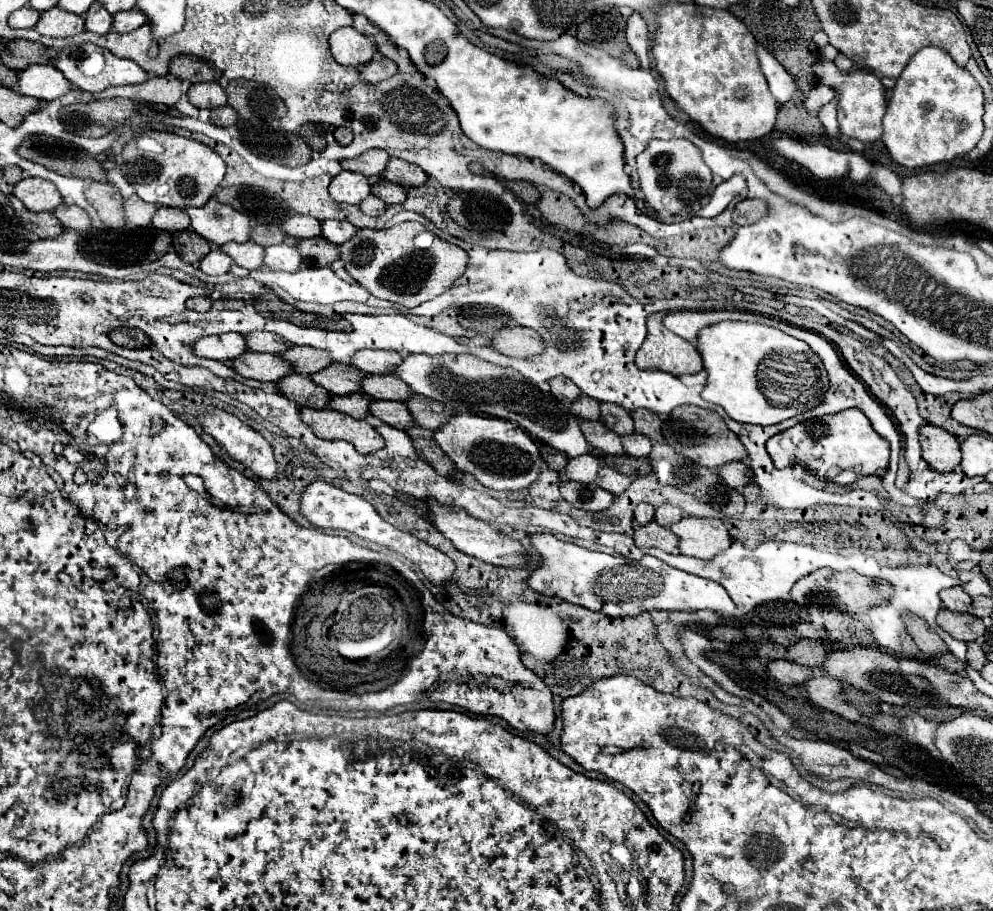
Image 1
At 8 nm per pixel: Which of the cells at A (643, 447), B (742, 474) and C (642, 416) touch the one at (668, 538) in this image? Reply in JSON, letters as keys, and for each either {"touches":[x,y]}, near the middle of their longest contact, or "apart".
{"A":"apart","B":"apart","C":"apart"}

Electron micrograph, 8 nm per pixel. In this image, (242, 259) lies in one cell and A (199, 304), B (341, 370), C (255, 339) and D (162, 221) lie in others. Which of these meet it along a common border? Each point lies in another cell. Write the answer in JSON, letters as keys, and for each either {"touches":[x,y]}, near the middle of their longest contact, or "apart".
{"A":"apart","B":"apart","C":"apart","D":"apart"}

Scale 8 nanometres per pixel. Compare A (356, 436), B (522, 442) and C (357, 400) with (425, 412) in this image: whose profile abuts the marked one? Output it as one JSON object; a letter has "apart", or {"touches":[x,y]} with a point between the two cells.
{"A":"apart","B":{"touches":[445,422]},"C":"apart"}

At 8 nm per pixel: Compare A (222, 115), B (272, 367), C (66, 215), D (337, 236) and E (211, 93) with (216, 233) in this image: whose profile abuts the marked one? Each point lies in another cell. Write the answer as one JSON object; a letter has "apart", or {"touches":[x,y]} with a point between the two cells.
{"A":"apart","B":"apart","C":"apart","D":"apart","E":"apart"}

